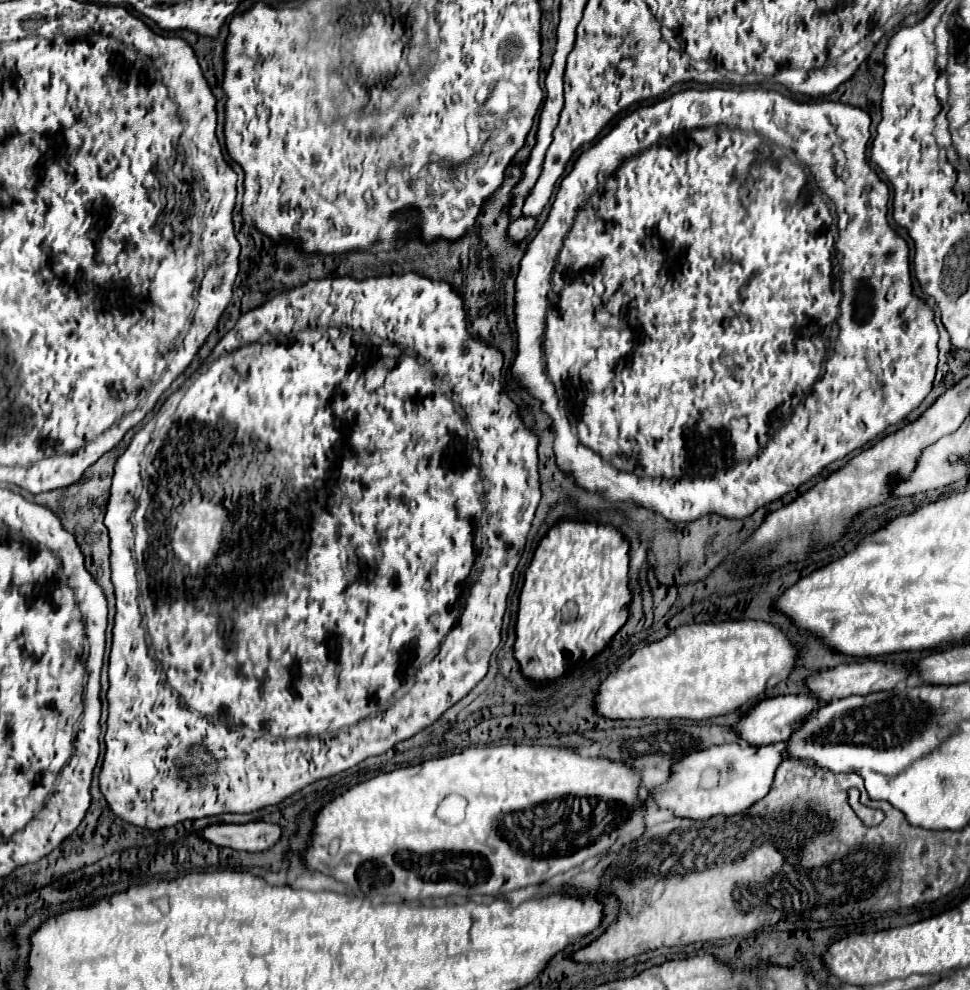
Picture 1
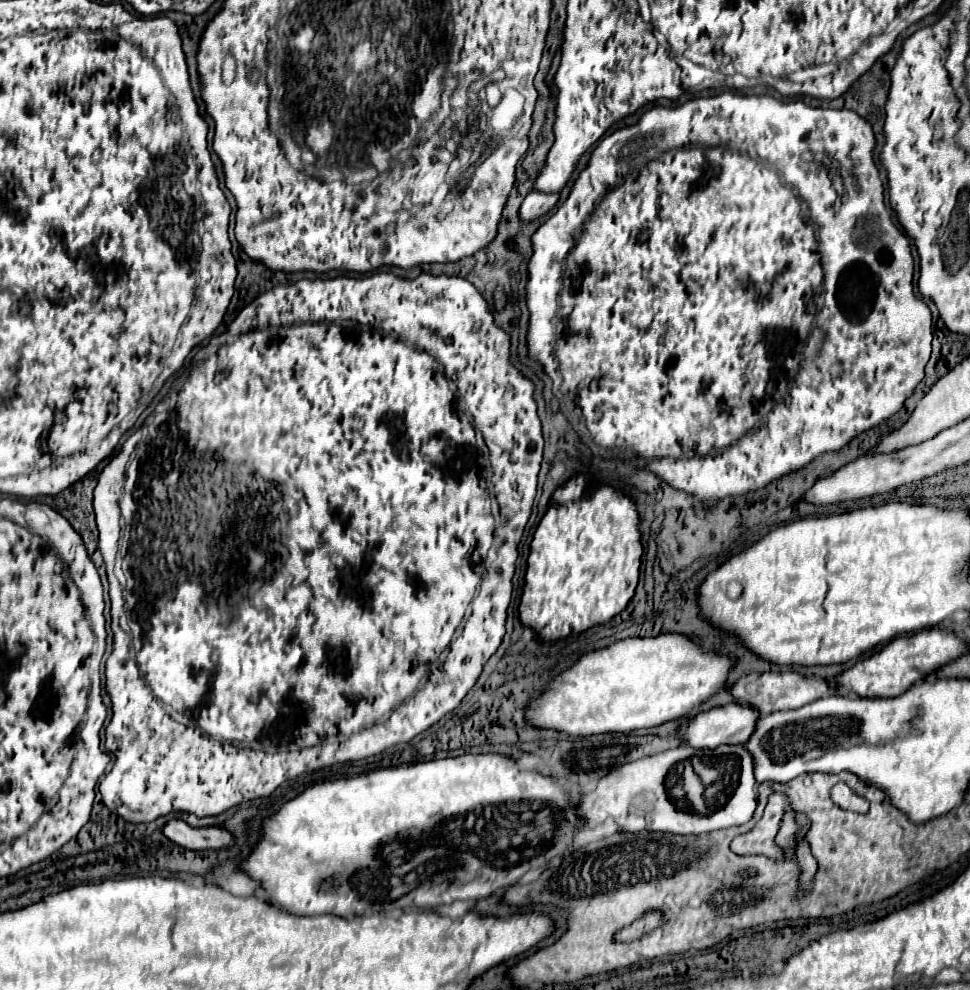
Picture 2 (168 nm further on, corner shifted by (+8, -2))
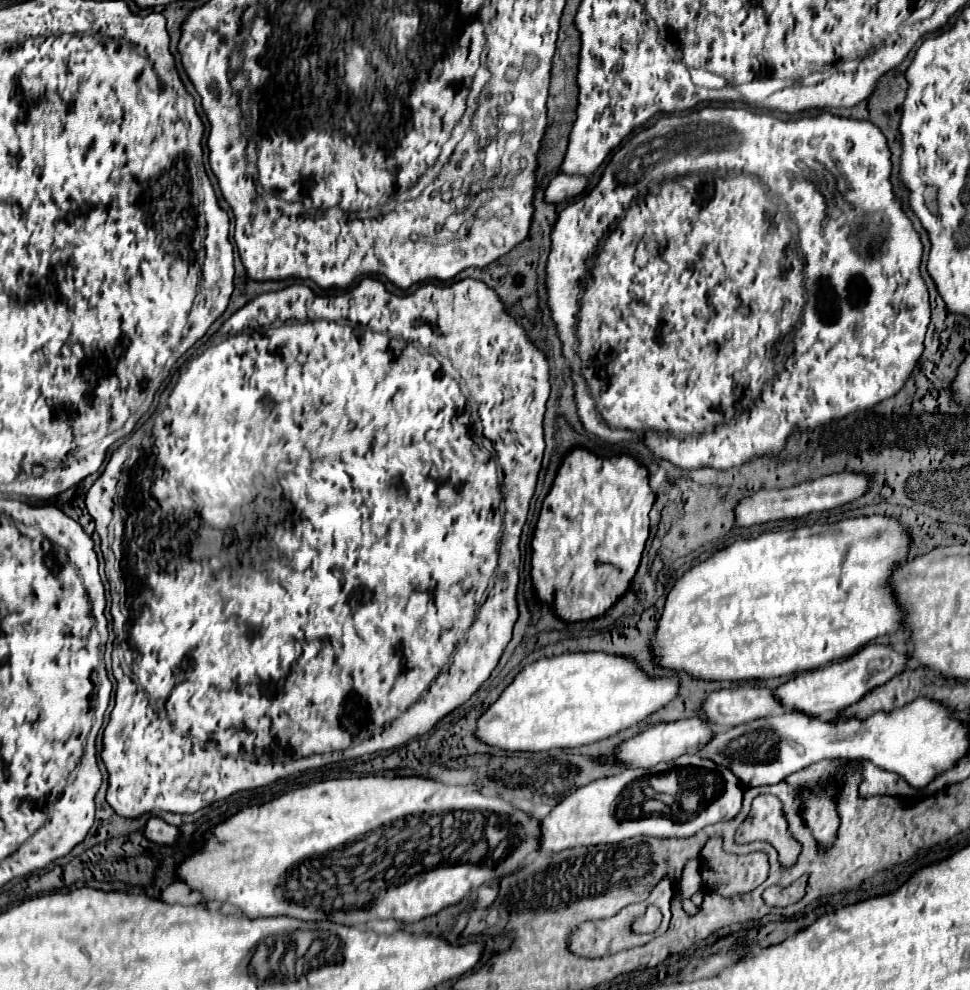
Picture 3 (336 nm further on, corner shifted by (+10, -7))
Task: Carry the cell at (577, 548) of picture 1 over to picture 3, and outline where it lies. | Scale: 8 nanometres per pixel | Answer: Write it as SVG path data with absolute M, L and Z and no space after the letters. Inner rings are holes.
M571 448L557 470L551 492L543 500L543 508L533 532L533 586L541 602L553 606L555 614L565 622L589 620L607 612L631 586L639 568L639 560L649 536L649 510L655 492L649 486L649 472L631 456L599 458L585 448Z

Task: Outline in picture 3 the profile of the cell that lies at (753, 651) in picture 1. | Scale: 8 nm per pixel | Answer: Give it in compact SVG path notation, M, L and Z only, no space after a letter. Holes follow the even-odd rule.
M603 652L561 654L525 666L477 720L475 738L507 752L575 748L639 724L677 696L677 678L647 678L631 660Z

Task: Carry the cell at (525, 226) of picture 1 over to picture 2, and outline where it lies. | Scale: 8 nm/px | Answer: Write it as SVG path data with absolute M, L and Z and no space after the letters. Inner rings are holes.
M531 191L523 205L519 207L519 219L521 221L533 221L533 219L539 219L543 217L551 207L555 207L559 195L553 193L553 195L545 195L545 193L537 193L537 191Z

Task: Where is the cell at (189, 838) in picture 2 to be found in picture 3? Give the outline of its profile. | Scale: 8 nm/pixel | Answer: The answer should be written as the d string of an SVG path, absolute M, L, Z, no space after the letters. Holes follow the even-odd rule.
M151 816L143 828L143 834L153 840L153 842L161 842L161 844L171 844L177 840L179 836L179 830L177 826L171 826L167 822L163 822L161 818L157 816Z

